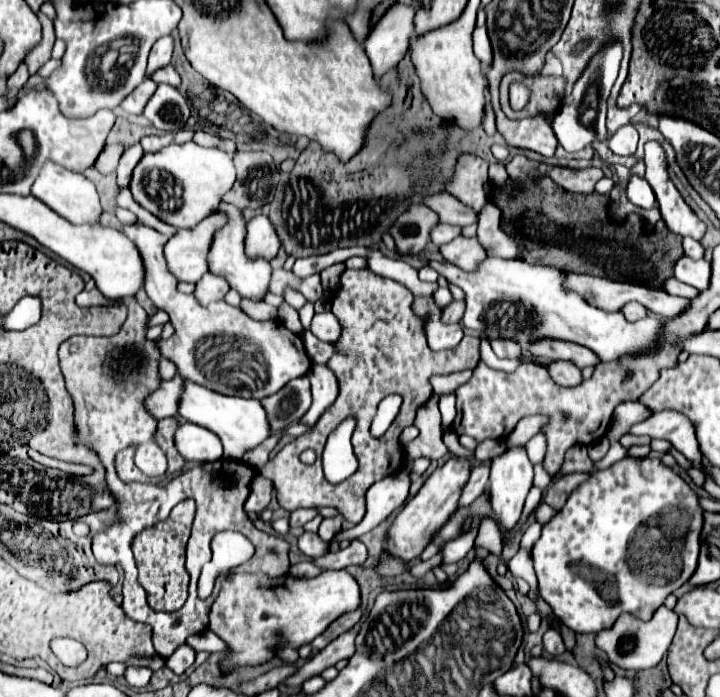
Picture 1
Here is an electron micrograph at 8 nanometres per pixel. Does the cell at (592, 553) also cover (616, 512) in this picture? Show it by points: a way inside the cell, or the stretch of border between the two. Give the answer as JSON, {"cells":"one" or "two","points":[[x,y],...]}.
{"cells":"one","points":[[604,532]]}

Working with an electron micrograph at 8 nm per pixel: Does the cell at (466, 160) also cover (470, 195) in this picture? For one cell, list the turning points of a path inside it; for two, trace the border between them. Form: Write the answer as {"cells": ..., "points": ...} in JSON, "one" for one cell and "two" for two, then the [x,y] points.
{"cells":"one","points":[[471,178]]}

